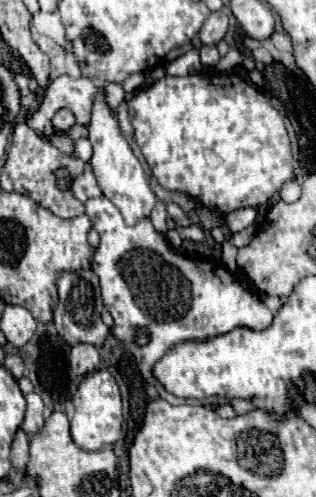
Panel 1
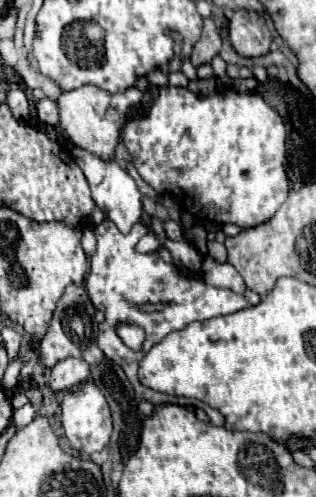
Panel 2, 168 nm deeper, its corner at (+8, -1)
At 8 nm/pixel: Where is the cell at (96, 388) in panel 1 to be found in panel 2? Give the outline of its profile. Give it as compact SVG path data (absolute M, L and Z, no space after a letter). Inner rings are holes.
M86 382L76 390L68 390L60 406L62 406L64 434L76 452L94 454L94 452L100 452L108 444L110 434L112 434L112 416L110 416L110 408L104 394L94 382Z

